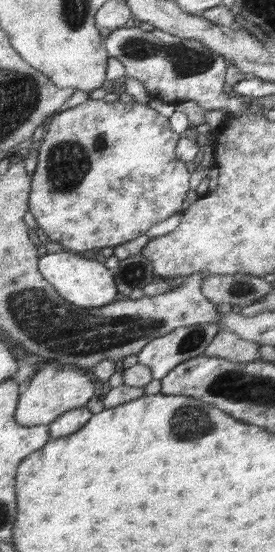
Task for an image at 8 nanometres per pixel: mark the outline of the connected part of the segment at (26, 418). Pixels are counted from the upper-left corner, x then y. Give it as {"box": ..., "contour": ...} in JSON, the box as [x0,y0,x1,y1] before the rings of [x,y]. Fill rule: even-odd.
{"box":[16,366,96,427],"contour":[[[58,366],[39,368],[30,381],[28,390],[22,395],[18,412],[16,412],[16,420],[28,427],[51,425],[66,412],[88,406],[94,394],[96,394],[94,380],[82,374],[81,369],[59,368]]]}

